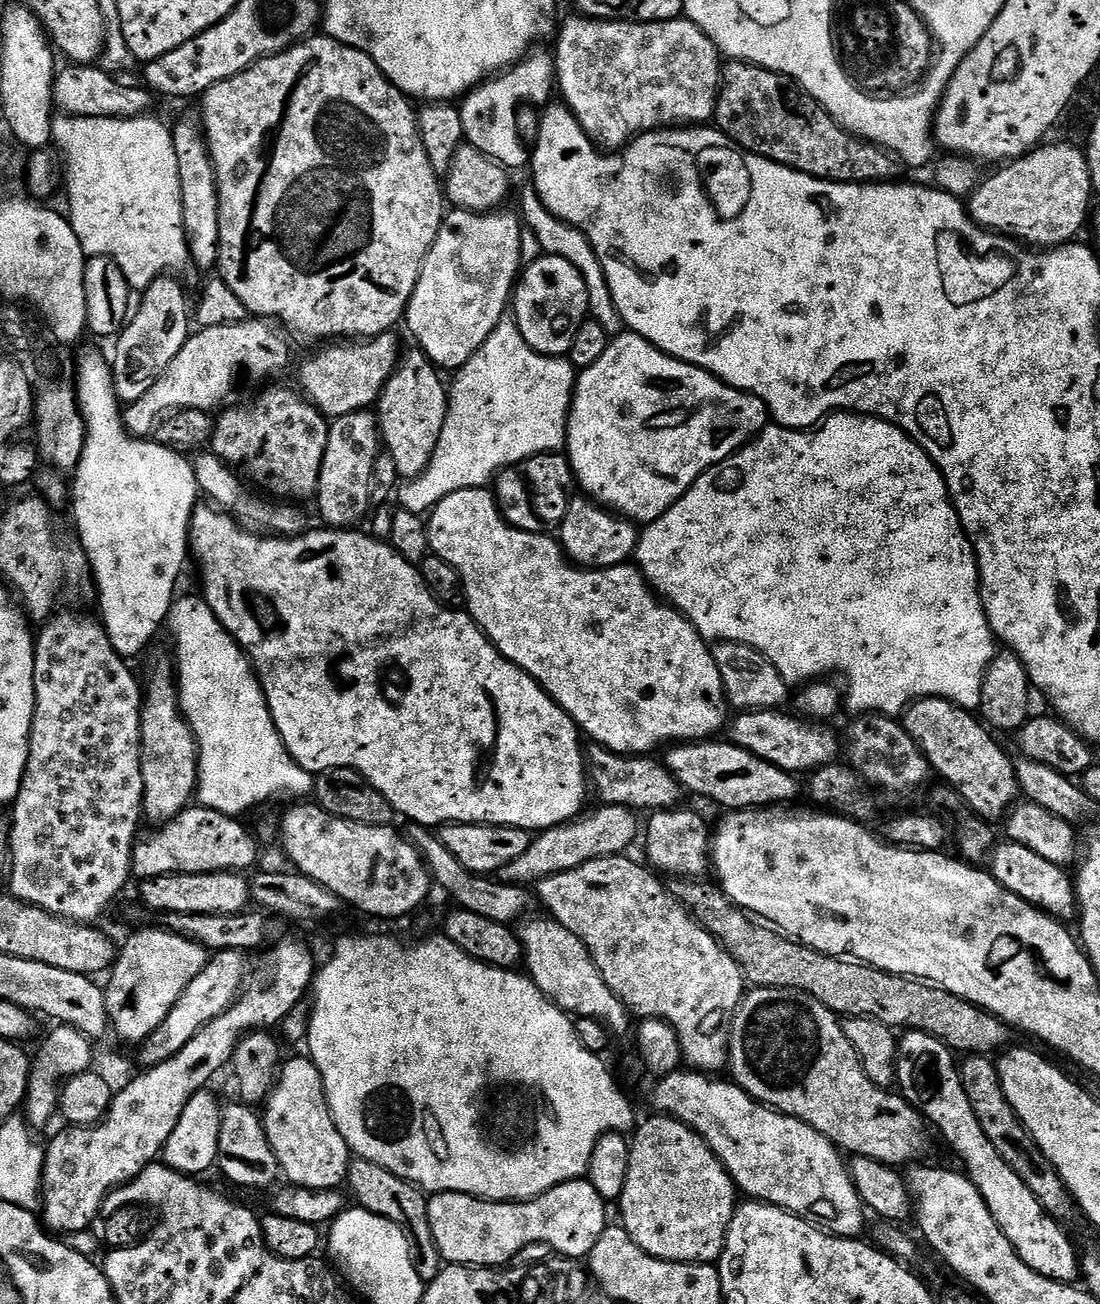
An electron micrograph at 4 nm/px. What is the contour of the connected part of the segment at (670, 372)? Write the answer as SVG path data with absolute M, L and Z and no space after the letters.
M625 330L618 336L611 337L602 358L594 362L594 366L583 369L576 377L576 388L572 392L572 409L568 415L568 439L566 441L566 455L572 472L576 476L579 491L594 500L617 516L623 516L625 520L631 520L640 526L653 524L666 510L670 510L680 501L694 486L694 482L715 464L720 464L727 456L733 456L739 448L743 448L752 440L755 440L765 428L769 427L770 413L767 406L752 392L743 392L737 388L731 388L724 384L717 376L711 376L706 370L702 370L693 364L682 362L673 356L667 356L662 350L658 350L646 338L638 333Z

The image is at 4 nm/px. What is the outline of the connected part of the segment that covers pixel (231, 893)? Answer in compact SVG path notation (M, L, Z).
M215 872L210 875L160 875L141 881L140 901L157 914L224 914L245 911L251 901L249 881L241 873Z

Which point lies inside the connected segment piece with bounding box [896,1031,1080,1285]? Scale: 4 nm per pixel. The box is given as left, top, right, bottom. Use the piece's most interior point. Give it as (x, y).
(928, 1077)

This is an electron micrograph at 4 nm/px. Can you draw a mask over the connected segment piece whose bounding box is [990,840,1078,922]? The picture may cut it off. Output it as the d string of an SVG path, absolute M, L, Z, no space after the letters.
M1009 840L999 843L993 849L991 860L992 876L1004 889L1018 894L1024 901L1030 902L1040 911L1061 922L1071 921L1071 916L1073 919L1077 915L1074 880L1065 869L1054 866L1052 862L1047 862L1046 858L1039 857L1026 846L1018 846L1017 843Z

